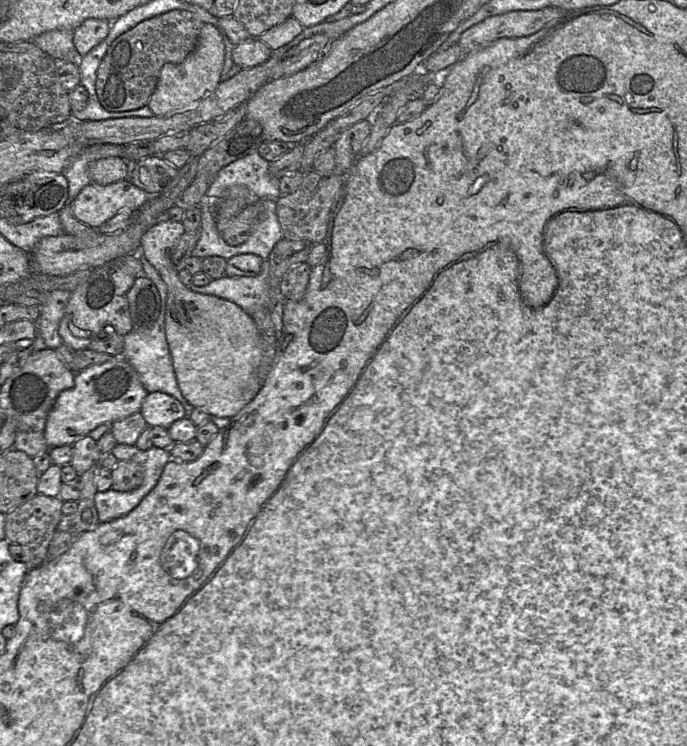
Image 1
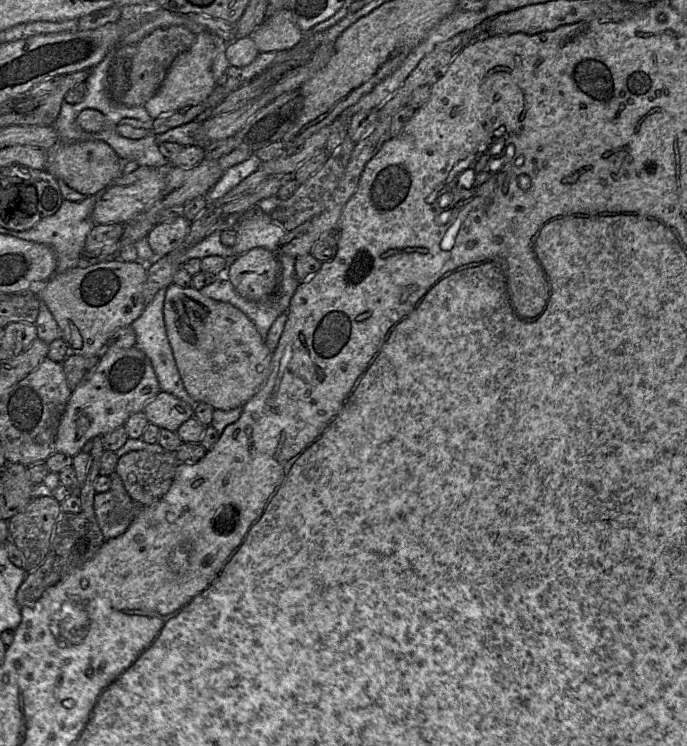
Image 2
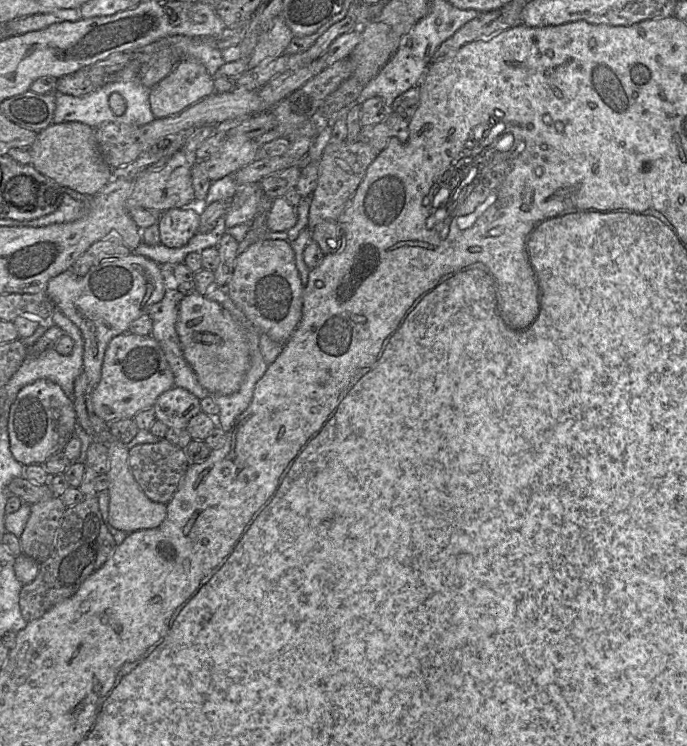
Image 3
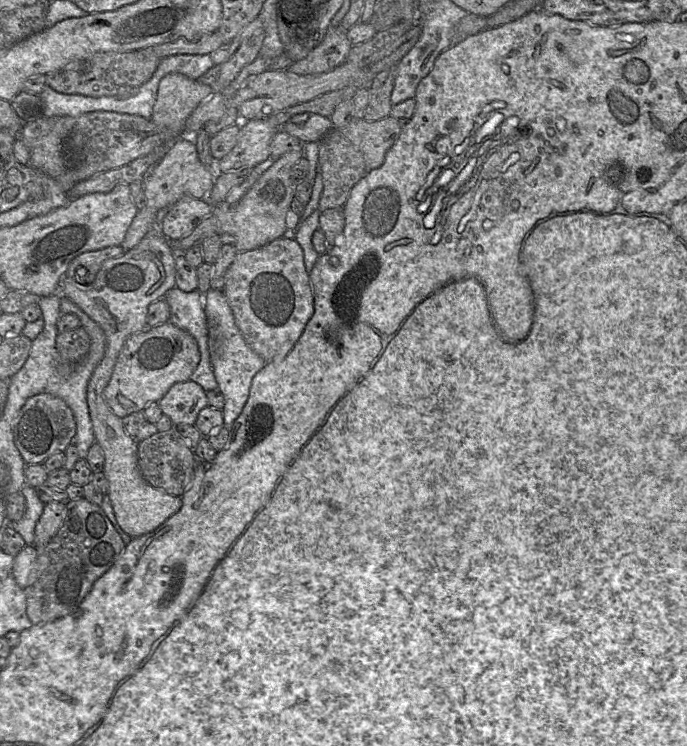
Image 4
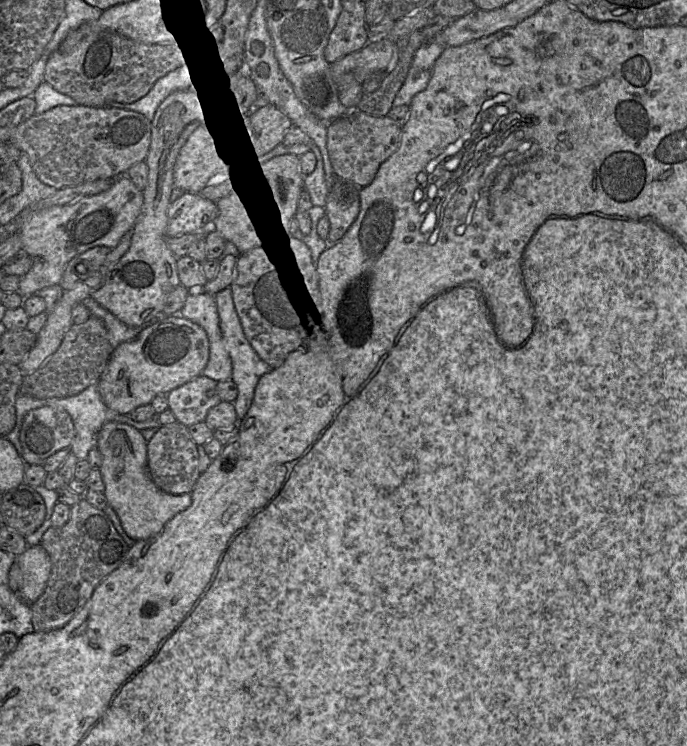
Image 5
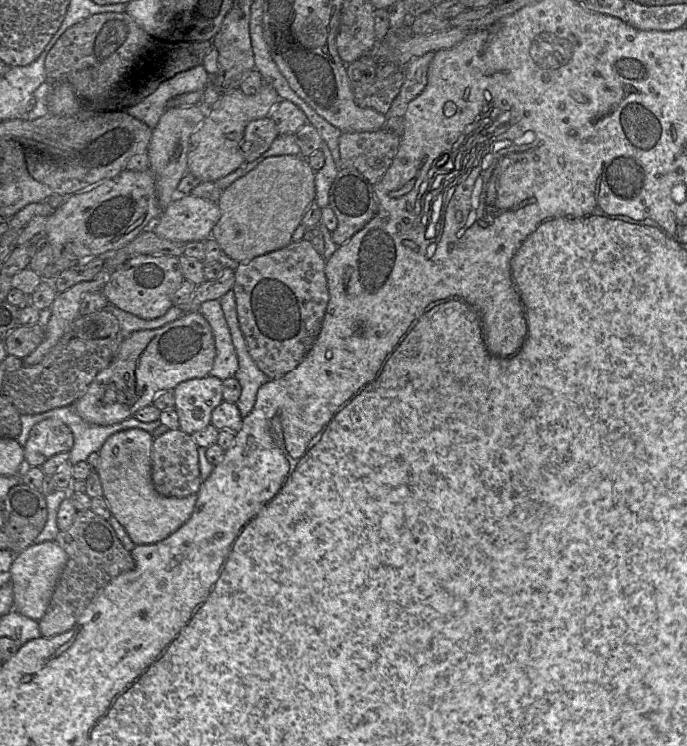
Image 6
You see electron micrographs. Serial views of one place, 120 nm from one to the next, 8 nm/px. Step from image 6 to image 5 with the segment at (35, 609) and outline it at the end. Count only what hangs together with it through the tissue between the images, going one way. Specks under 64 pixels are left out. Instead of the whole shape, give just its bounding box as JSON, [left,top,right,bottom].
[16,544,51,606]

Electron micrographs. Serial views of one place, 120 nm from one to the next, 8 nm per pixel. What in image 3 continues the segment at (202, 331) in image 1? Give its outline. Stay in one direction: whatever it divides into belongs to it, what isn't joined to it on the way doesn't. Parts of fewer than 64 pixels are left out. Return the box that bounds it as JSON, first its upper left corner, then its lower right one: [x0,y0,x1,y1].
[158,206,250,395]

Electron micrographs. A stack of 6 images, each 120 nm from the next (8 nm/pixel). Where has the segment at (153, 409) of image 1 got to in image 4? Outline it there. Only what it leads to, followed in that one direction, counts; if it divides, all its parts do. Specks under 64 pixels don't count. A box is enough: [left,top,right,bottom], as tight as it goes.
[158,379,208,426]

